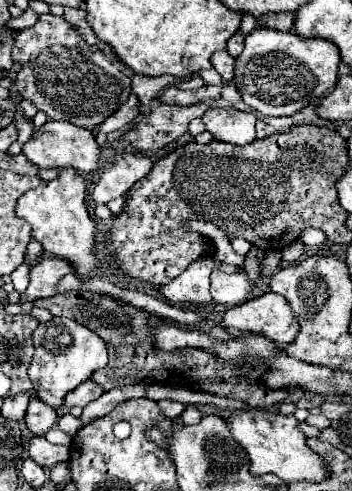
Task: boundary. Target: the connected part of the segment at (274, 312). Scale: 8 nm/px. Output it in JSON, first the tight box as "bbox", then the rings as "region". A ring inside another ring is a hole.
{"bbox":[224,292,298,346],"region":[[[274,292],[230,308],[224,314],[224,326],[232,332],[264,334],[280,346],[294,342],[298,334],[298,324],[288,302]]]}

